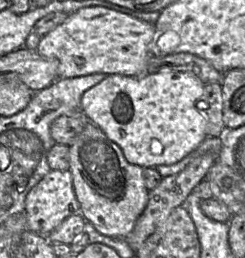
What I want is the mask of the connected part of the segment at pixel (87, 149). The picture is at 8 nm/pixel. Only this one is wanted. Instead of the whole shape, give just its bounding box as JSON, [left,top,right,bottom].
[69,122,148,239]

